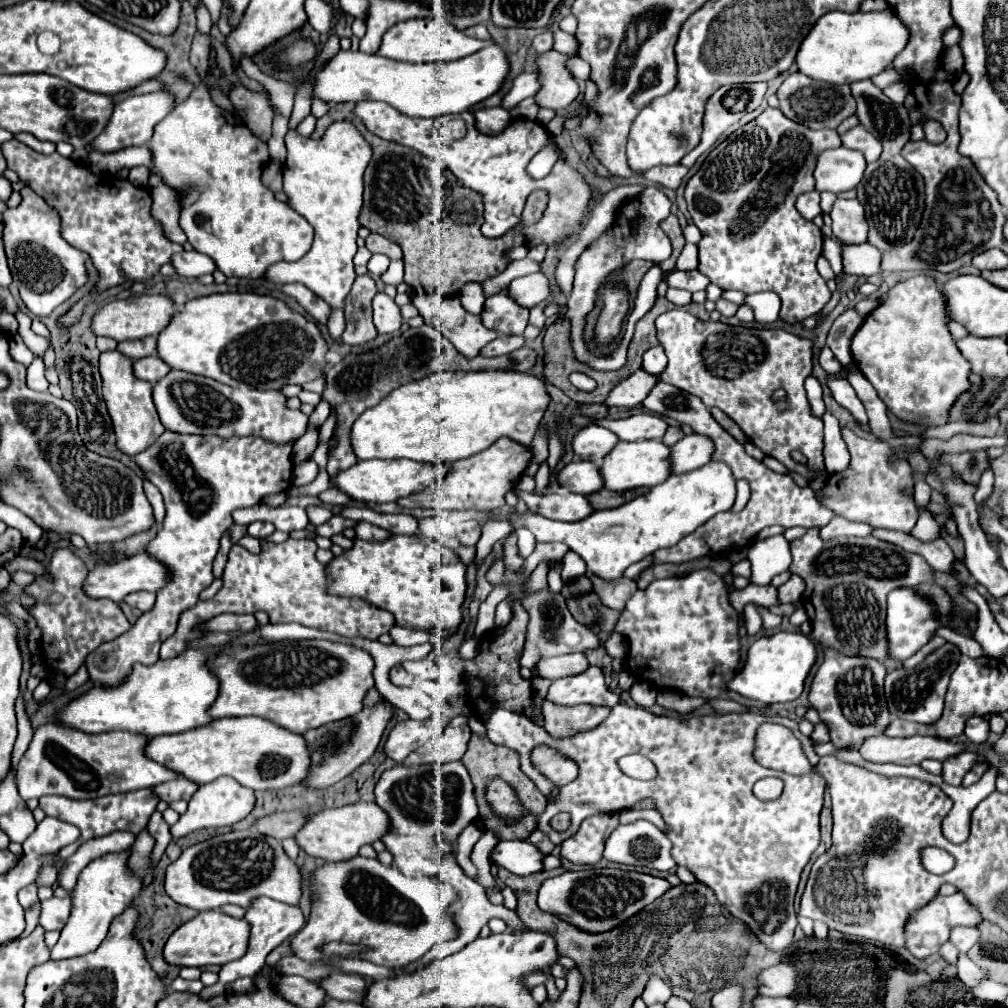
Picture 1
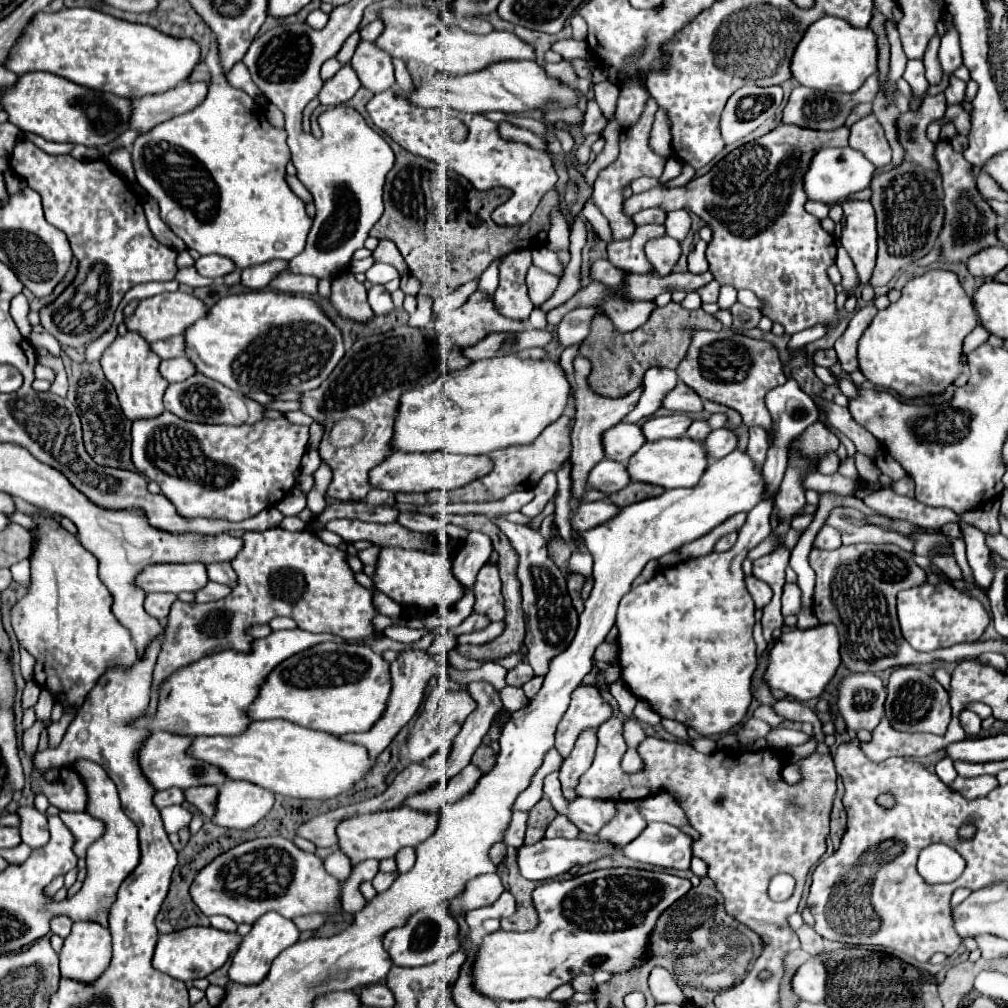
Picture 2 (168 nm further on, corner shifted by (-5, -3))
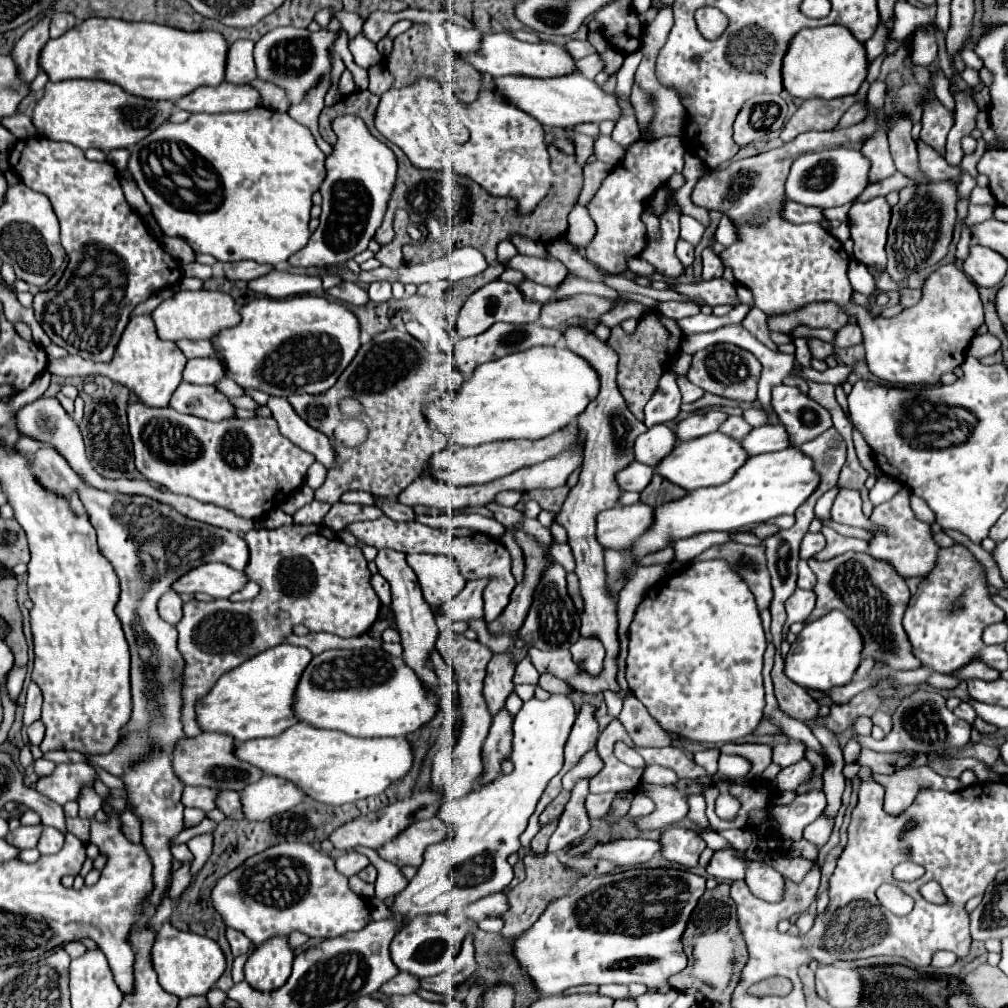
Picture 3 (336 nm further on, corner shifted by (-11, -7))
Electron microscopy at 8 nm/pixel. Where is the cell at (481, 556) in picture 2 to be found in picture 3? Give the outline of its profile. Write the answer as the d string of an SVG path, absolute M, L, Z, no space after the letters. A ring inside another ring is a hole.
M483 580L467 582L461 594L441 608L447 620L459 622L459 620L469 620L469 618L483 618L483 598L481 598L483 586L487 586L487 582Z

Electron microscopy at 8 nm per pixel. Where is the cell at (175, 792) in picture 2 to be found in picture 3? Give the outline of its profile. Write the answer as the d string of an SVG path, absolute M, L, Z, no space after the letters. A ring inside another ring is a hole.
M185 786L185 788L183 788L183 798L181 798L181 802L183 802L183 806L187 806L187 808L199 808L199 810L203 810L203 812L209 812L209 810L215 808L215 802L213 802L213 800L215 800L215 794L217 794L217 790L211 790L211 788Z

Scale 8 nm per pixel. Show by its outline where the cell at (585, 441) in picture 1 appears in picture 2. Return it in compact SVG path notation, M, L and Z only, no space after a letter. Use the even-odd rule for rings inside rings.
M639 424L613 426L613 430L607 430L603 438L607 458L617 460L617 462L627 462L645 442L647 440Z

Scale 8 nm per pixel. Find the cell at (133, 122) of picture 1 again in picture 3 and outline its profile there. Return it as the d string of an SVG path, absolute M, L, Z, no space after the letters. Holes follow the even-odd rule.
M221 82L221 86L201 86L191 94L175 100L175 108L187 112L227 112L249 110L261 104L259 92L251 86L235 86Z

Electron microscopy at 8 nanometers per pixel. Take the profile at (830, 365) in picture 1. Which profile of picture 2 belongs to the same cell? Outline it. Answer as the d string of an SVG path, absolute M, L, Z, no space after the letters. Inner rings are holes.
M817 350L813 354L813 362L817 366L825 366L825 368L831 368L835 362L837 362L837 354L835 350Z

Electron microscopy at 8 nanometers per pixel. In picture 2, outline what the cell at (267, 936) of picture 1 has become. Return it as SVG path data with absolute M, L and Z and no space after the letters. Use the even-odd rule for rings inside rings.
M263 914L251 928L251 932L243 938L239 950L233 956L231 968L229 968L229 978L241 984L259 984L261 978L269 974L271 962L289 946L293 946L299 940L299 930L295 924L287 918L281 918L281 914Z

